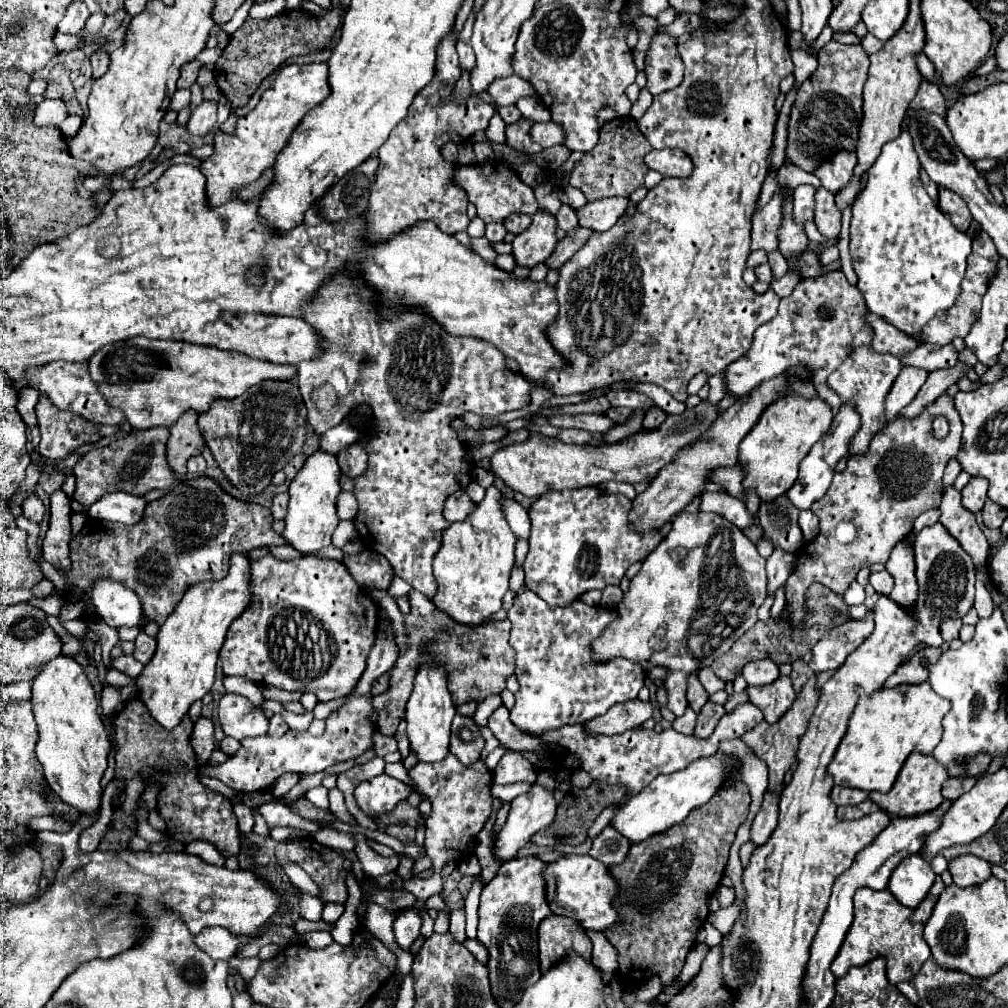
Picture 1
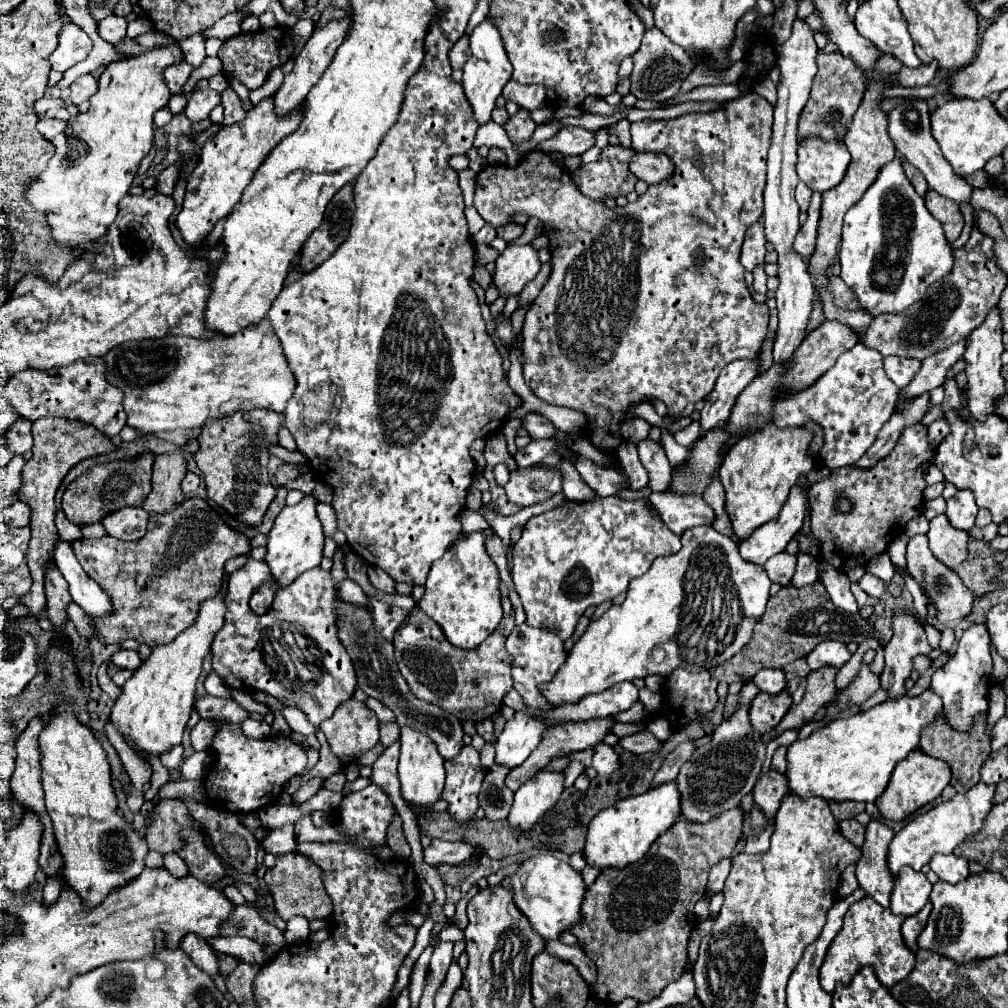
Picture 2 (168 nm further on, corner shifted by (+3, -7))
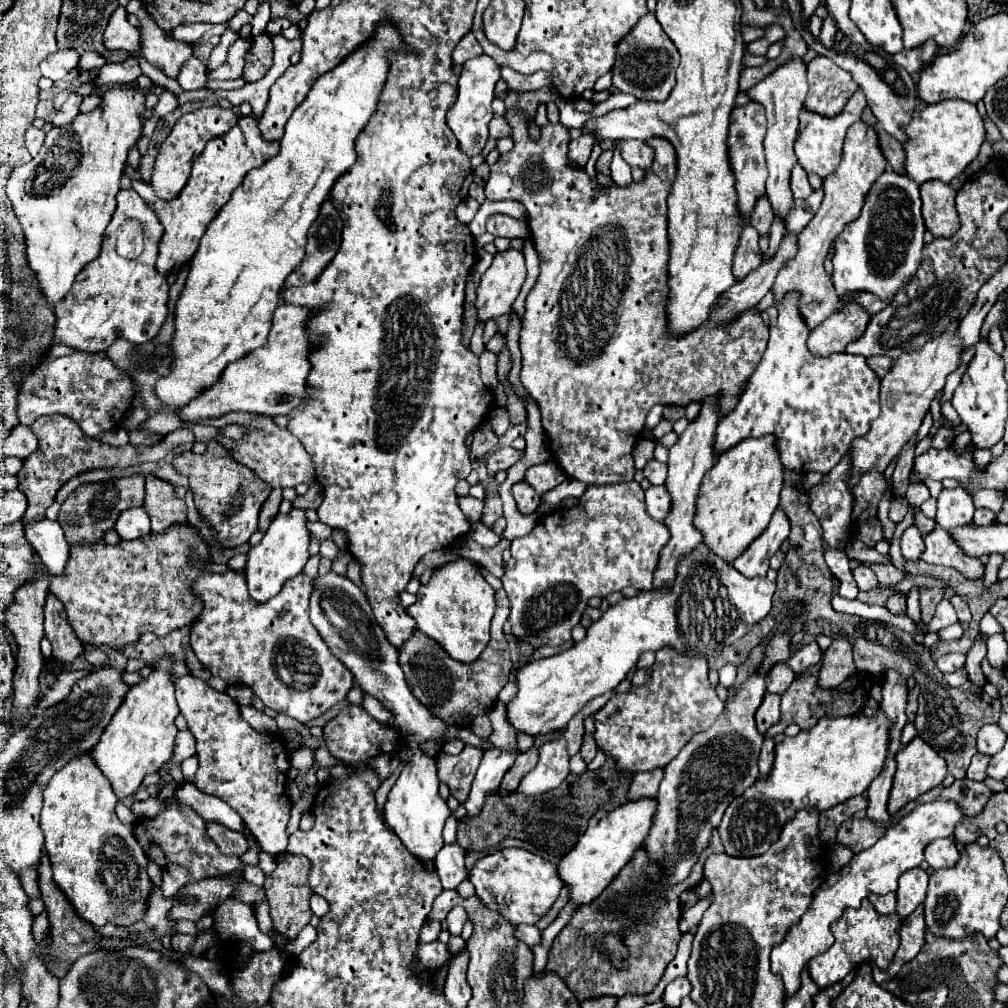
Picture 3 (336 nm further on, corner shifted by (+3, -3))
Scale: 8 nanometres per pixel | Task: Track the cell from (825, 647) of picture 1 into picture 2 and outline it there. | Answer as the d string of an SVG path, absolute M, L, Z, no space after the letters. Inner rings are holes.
M825 640L823 644L815 646L815 648L807 654L807 664L809 664L811 670L825 668L825 666L841 668L851 656L853 656L853 654L851 654L851 650L847 648L845 642Z

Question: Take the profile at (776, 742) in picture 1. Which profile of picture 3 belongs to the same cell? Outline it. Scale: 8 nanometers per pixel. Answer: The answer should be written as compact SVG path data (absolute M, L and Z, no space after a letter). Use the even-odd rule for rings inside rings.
M845 636L835 638L831 646L823 652L823 664L819 670L819 686L835 688L855 672L857 670L853 664L853 644Z

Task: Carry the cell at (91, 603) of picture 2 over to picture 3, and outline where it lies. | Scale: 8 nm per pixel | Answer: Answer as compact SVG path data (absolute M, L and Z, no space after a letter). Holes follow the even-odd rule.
M47 518L37 522L27 522L23 524L23 532L25 532L25 540L35 548L43 564L49 568L49 574L59 576L69 556L69 546L65 542L59 522Z

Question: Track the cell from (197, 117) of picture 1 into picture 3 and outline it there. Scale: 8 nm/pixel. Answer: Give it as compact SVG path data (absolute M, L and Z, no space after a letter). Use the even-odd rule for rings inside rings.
M191 56L191 60L187 60L183 64L183 68L179 70L177 82L185 90L205 88L205 82L207 82L207 66L197 56Z

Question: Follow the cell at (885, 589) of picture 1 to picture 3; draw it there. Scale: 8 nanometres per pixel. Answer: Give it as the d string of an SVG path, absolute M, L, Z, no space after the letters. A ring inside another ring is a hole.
M859 566L857 570L853 570L853 578L855 578L857 588L861 592L867 592L873 586L877 586L877 576L875 576L875 572L869 566Z

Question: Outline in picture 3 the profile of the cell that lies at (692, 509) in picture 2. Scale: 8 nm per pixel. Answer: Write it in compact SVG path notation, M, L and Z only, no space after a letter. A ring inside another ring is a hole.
M649 486L645 490L645 510L653 520L663 520L671 508L671 496L667 496L665 486Z

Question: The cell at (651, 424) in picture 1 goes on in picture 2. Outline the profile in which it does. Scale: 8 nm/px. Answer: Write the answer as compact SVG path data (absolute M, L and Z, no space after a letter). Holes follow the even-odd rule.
M643 438L637 442L639 448L639 458L645 466L645 470L649 472L649 486L653 492L663 492L669 488L671 484L671 464L665 456L665 450L661 446L661 442L651 440L651 438Z

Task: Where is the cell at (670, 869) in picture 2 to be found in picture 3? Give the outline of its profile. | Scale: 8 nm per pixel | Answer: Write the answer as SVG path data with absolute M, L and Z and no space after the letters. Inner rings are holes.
M717 830L711 836L709 848L705 848L703 854L699 856L699 862L695 864L689 878L677 886L667 888L663 898L657 898L655 888L659 888L661 870L657 868L657 864L653 864L647 858L647 852L643 852L639 848L635 852L633 860L603 890L603 894L597 900L593 900L591 904L579 906L577 912L573 914L573 918L567 922L567 926L553 940L553 948L549 952L549 962L547 962L547 972L561 976L579 1002L589 1000L589 998L599 998L599 996L621 998L627 992L639 994L639 996L649 994L661 980L667 964L677 954L677 942L681 938L681 932L677 928L679 918L681 918L679 896L681 896L681 892L691 890L701 880L703 860L715 852L723 852L723 844L719 840ZM635 916L641 916L647 922L633 926ZM609 932L619 934L623 938L623 942L627 944L627 948L631 952L631 956L627 958L629 970L615 970L609 964L607 954L601 948L601 940Z

